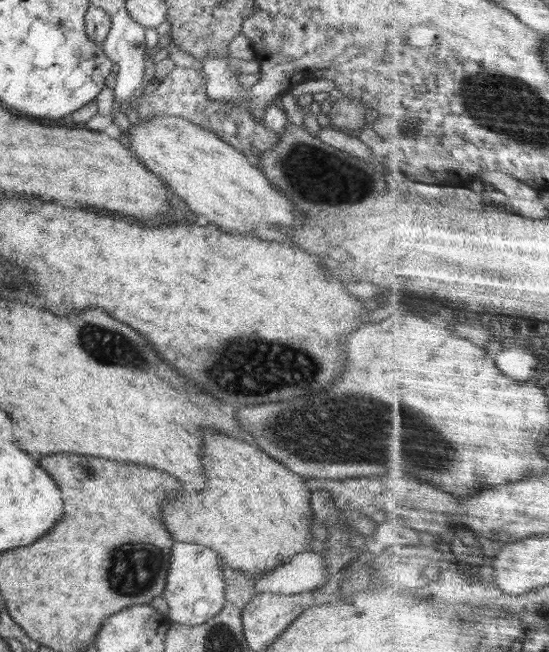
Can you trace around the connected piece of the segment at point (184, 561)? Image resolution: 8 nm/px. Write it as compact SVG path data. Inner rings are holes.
M174 541L171 546L171 563L168 569L166 586L162 594L166 598L166 604L168 604L169 613L167 617L170 621L196 626L214 618L222 610L224 604L228 603L225 597L225 586L222 562L215 551L201 544Z

